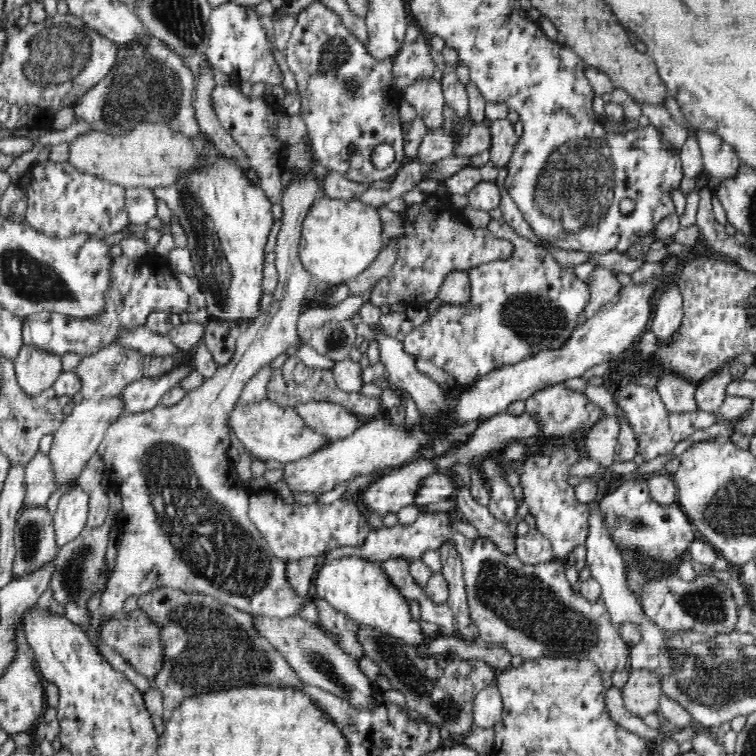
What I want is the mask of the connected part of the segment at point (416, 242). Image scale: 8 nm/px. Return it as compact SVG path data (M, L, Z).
M430 195L422 203L406 206L405 236L389 240L398 243L398 258L386 276L390 279L390 286L382 286L382 282L374 284L369 299L372 304L386 308L388 300L408 300L412 304L428 306L434 298L438 298L440 286L451 272L468 272L512 252L513 247L507 240L498 240L487 228L476 229L454 219L448 203L447 196Z

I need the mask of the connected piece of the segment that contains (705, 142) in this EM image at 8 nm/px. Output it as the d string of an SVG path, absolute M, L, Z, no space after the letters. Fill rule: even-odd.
M698 130L696 139L702 153L704 172L721 181L738 174L738 170L742 166L740 158L733 147L721 139L721 136Z

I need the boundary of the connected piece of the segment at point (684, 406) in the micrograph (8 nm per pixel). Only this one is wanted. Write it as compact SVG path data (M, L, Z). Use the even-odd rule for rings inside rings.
M653 374L660 377L656 390L660 394L663 404L666 404L666 412L676 415L699 411L696 401L697 384L685 380L682 376Z

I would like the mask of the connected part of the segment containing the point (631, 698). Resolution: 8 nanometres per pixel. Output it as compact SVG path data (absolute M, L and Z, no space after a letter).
M627 670L627 673L629 677L621 691L628 712L641 719L652 712L658 713L661 680L650 671Z

